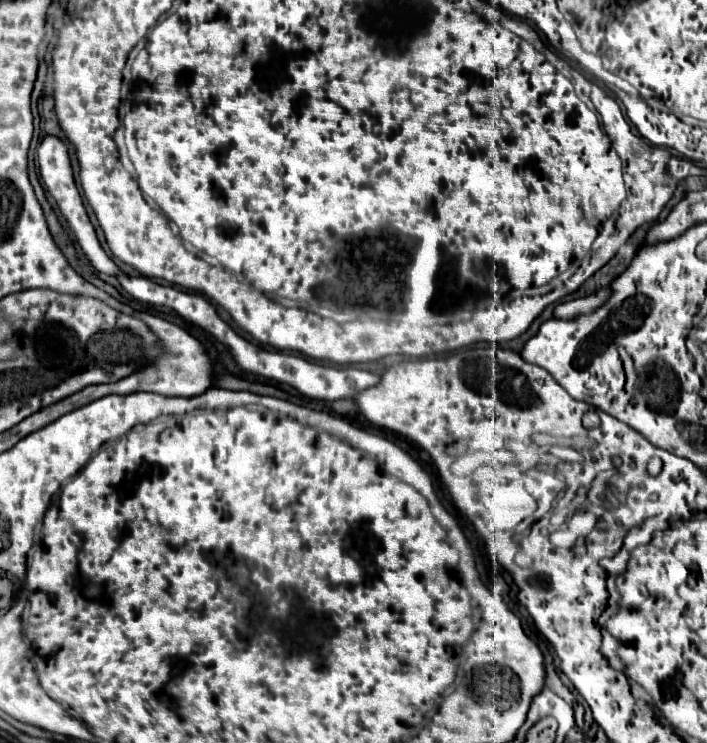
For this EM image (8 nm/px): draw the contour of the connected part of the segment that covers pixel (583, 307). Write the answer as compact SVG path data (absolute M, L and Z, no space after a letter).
M610 286L598 290L592 296L576 298L576 300L570 300L570 302L562 302L562 304L558 304L554 308L554 318L574 318L574 316L580 316L580 314L594 312L596 308L600 308L608 300L608 296L612 296L612 288Z

